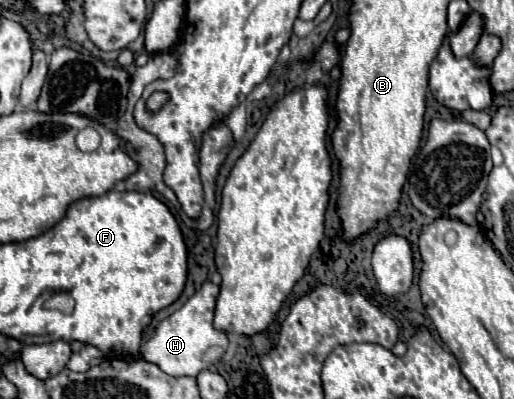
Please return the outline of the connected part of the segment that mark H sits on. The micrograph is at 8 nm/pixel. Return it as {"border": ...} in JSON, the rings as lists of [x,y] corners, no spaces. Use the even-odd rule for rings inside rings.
{"border":[[[204,282],[202,288],[180,310],[176,310],[156,326],[152,338],[142,344],[140,356],[148,362],[154,362],[162,372],[170,376],[196,376],[200,370],[220,360],[228,346],[228,336],[226,332],[214,330],[212,326],[216,298],[218,286],[214,286],[212,282]]]}

